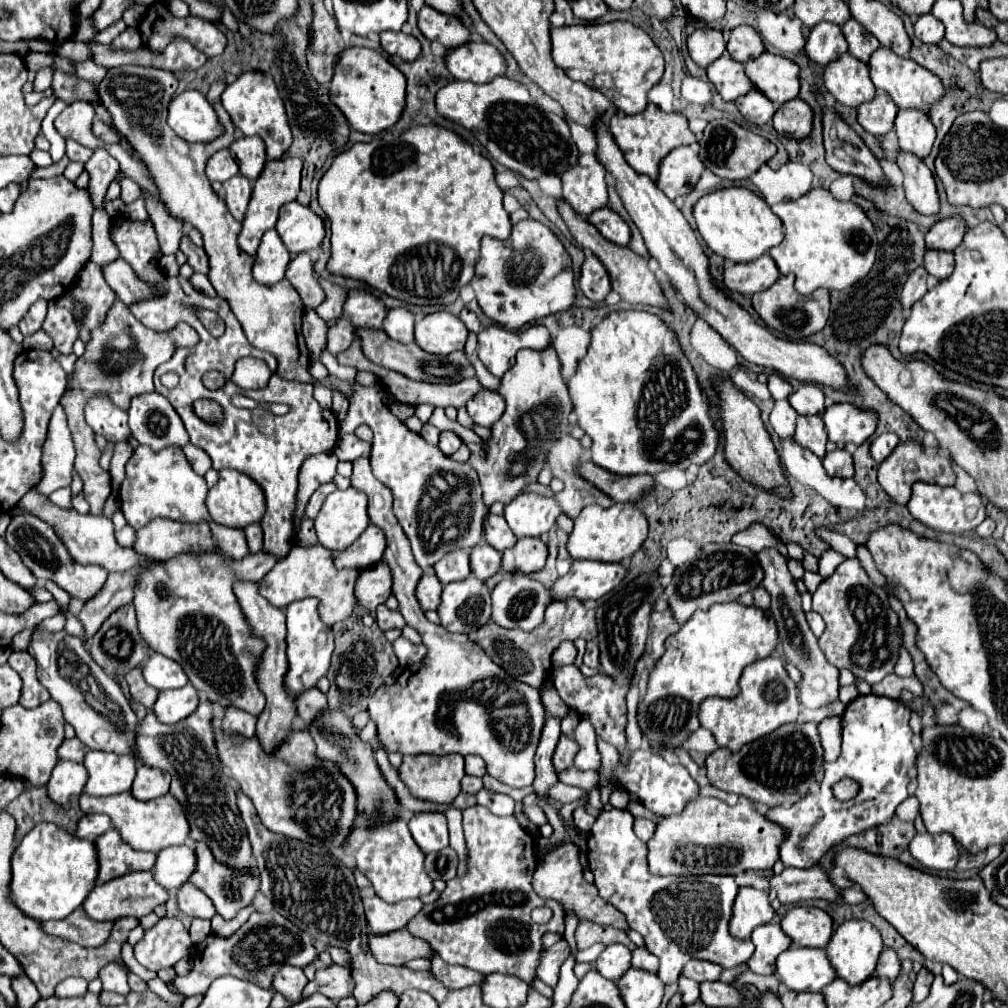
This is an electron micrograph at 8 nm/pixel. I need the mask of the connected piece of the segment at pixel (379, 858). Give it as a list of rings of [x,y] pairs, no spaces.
[[[358,815],[358,829],[354,829],[348,837],[344,851],[348,855],[354,855],[356,867],[372,881],[376,895],[388,903],[422,897],[434,889],[430,875],[424,871],[424,853],[412,839],[402,817],[386,825],[372,825],[368,817]]]

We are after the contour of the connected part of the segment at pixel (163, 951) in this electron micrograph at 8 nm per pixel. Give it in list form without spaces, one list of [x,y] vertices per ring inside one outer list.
[[[160,919],[154,927],[144,931],[140,943],[134,945],[134,957],[150,971],[174,967],[192,949],[192,941],[182,921]]]

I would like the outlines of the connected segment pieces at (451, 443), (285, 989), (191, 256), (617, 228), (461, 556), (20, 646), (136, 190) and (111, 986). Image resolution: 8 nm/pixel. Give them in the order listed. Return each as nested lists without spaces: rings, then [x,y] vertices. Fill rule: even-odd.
[[[442,431],[440,433],[438,447],[440,447],[440,451],[444,451],[444,455],[452,455],[454,451],[458,451],[460,445],[462,445],[462,439],[456,433],[452,433],[452,431]]]
[[[282,967],[280,973],[274,975],[272,987],[282,993],[288,1001],[298,1003],[302,997],[302,989],[306,987],[308,979],[300,967]]]
[[[184,237],[180,249],[188,255],[188,265],[190,265],[194,271],[208,275],[208,255],[206,255],[206,251],[204,251],[202,247],[196,247],[188,237]]]
[[[602,207],[600,211],[594,211],[592,215],[586,217],[588,223],[592,223],[600,235],[616,245],[628,245],[630,241],[630,227],[626,225],[626,221],[612,209]]]
[[[450,551],[448,555],[444,555],[444,559],[440,559],[440,563],[436,563],[434,571],[438,575],[438,579],[446,585],[458,579],[466,579],[470,575],[470,553],[468,551]]]
[[[23,630],[17,633],[10,644],[12,650],[27,650],[31,642],[31,633]]]
[[[124,177],[124,179],[120,181],[120,187],[122,187],[120,199],[122,199],[126,205],[130,205],[132,201],[136,201],[136,199],[140,197],[140,187],[138,187],[138,185],[136,185],[132,179]]]
[[[108,963],[100,969],[98,975],[104,983],[104,991],[114,991],[120,995],[128,995],[130,987],[128,987],[128,969],[120,963]]]

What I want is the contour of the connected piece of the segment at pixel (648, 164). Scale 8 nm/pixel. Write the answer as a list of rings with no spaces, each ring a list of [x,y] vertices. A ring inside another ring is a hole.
[[[648,103],[646,111],[636,113],[636,115],[626,115],[626,113],[616,113],[610,119],[610,133],[616,141],[616,145],[620,147],[620,151],[624,153],[626,163],[636,169],[636,173],[640,175],[648,175],[652,181],[656,181],[658,177],[658,167],[660,161],[676,147],[680,145],[694,145],[694,133],[688,129],[688,121],[686,117],[682,117],[680,113],[662,113],[656,105]]]

